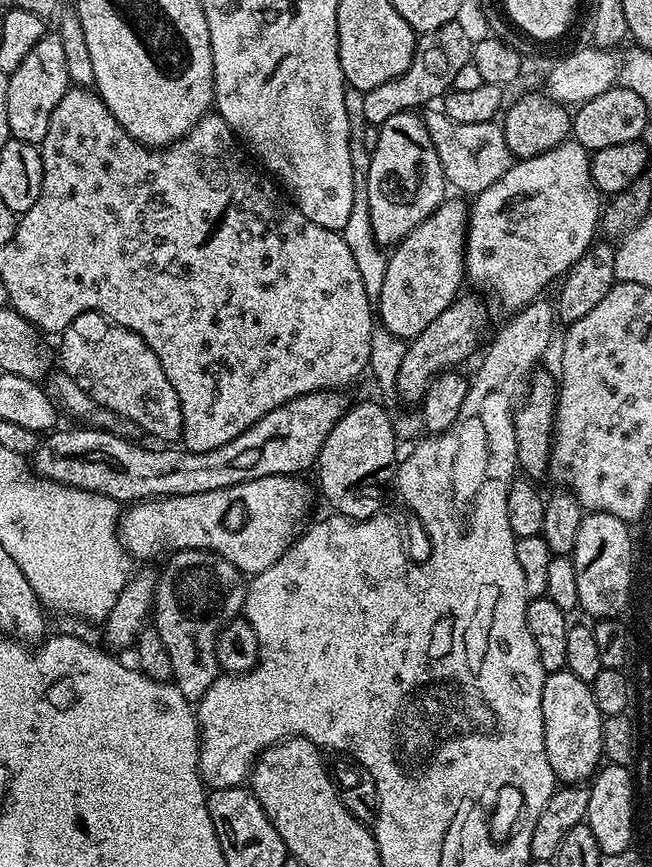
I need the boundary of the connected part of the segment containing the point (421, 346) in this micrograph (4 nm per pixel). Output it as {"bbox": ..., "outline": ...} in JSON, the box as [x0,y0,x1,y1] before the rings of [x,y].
{"bbox":[395,294,488,406],"outline":[[[461,294],[456,297],[454,303],[446,306],[422,334],[418,334],[414,339],[407,341],[405,357],[398,368],[395,395],[400,395],[402,399],[409,400],[414,406],[419,405],[426,395],[428,387],[432,384],[432,379],[445,370],[455,369],[458,365],[475,350],[481,347],[485,339],[484,331],[488,328],[488,308],[476,296]]]}

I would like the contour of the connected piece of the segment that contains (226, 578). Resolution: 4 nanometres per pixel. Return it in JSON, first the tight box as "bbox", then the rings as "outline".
{"bbox":[154,548,246,698],"outline":[[[182,548],[171,553],[164,569],[154,580],[154,627],[170,653],[170,666],[176,689],[189,698],[199,698],[221,675],[220,663],[216,660],[216,639],[220,631],[244,611],[246,577],[238,571],[234,562],[226,562],[217,552],[201,548]]]}

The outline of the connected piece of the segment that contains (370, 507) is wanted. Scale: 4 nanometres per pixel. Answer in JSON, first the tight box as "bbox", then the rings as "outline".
{"bbox":[314,400,398,522],"outline":[[[372,400],[355,408],[356,405],[345,412],[334,430],[330,430],[314,465],[314,472],[320,475],[319,495],[321,492],[328,499],[333,513],[347,516],[353,522],[368,520],[383,509],[380,507],[384,504],[384,491],[393,483],[398,467],[393,417]]]}

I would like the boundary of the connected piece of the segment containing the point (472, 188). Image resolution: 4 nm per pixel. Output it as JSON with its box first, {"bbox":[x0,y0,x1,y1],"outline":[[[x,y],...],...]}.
{"bbox":[423,110,514,197],"outline":[[[443,110],[423,113],[424,125],[438,150],[445,181],[460,192],[476,197],[486,186],[494,186],[510,170],[514,157],[504,141],[504,129],[496,122],[454,122]]]}

